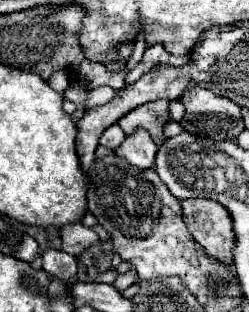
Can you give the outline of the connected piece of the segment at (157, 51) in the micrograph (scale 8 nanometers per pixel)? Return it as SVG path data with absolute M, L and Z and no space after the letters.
M160 44L150 46L150 48L146 48L146 52L144 52L140 64L138 64L132 72L128 72L128 76L126 76L126 84L134 84L134 82L136 82L142 74L146 74L154 64L184 66L184 64L188 64L188 60L190 60L190 56L174 56L174 54L166 52Z

